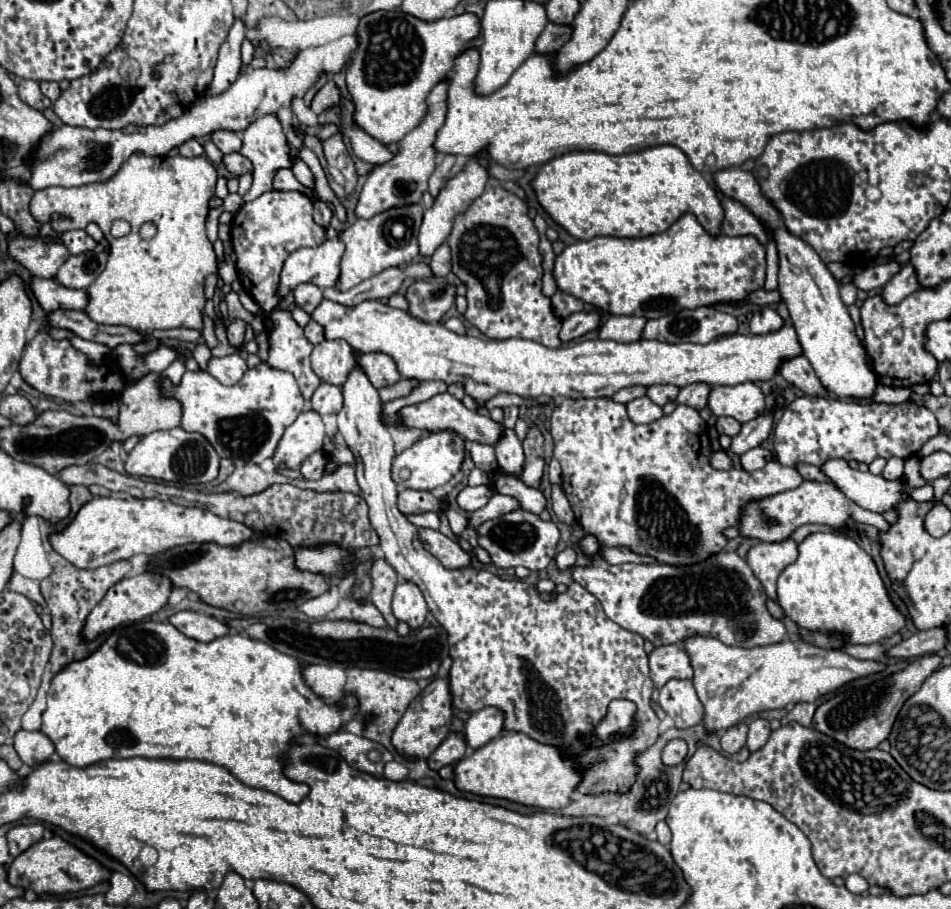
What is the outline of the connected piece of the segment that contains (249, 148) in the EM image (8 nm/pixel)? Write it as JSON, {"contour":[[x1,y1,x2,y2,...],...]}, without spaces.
{"contour":[[269,114,269,116,263,116,255,122,251,122,243,134,241,134,241,140,243,140,243,146,241,146,241,154,245,158,249,158,253,162,253,186,251,190,243,196,245,202,251,202,255,198,259,198,263,192,271,190,271,182,273,182,273,176,279,168,291,168,291,160,289,160,289,144,287,144,287,138,283,134,283,128,277,120,275,114]]}

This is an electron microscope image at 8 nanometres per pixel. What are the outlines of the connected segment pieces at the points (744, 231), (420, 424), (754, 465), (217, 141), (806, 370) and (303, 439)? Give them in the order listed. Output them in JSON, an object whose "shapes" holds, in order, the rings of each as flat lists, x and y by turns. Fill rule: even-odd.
{"shapes":[[[719,194,721,204,725,208,725,220,721,226,721,232,727,236,755,236,759,244,767,244,767,234,761,226,761,222,745,208,741,206,737,200,725,198,723,194]],[[437,394,435,398,427,400,427,402,421,402,419,406,409,406,407,410,403,410,401,414,403,418,403,424,409,426,409,428,427,428,429,432,439,432,439,430,455,430,457,434,465,436,465,440,469,442,479,442,479,444,489,444,493,446,495,442,499,442,499,438,503,436,503,424,491,420,489,416,481,416,479,412,475,410,467,410,461,400,453,398,451,394]],[[763,446,751,448,749,452,741,454,741,466,743,466,743,470,747,470,747,472,761,470,769,460,773,460,773,454,771,454,771,450,767,450,767,448,763,448]],[[217,130,215,134,211,134,211,142,223,152,237,152,239,150,239,134,231,132,231,130]],[[795,356,795,358,781,362,779,372,789,384,797,386,799,390,803,390,809,396,825,396,827,394,827,390,821,386,819,378,815,376,815,372,805,356]],[[305,410,297,420,285,430,279,446,273,454,273,464,289,470,299,470,301,464,317,450,323,448,325,430,321,416,315,410]]]}

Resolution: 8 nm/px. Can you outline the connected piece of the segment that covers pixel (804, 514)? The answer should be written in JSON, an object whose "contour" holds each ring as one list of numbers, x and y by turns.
{"contour":[[803,482,795,490,785,490,785,492,761,498,761,500,747,502,741,508,737,530,741,532,743,538,755,538,759,542,783,542,803,524,827,524,827,526,839,528,847,524,849,520,867,522,881,532,887,532,891,528,891,524,881,514,863,510,855,506,853,502,849,502,837,486,827,484,827,482]]}

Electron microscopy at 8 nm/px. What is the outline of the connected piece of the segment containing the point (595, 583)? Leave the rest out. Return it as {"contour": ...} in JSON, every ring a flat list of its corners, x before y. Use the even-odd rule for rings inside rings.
{"contour":[[719,552,693,566,671,566,671,564,607,564,597,562,585,568,573,568,573,580,587,588,603,606,605,614,629,632,637,632,653,646,667,646,685,642,691,636,711,636,727,646,757,648,777,644,785,638,785,626,773,618,767,610,767,594,763,584,757,580,747,560,735,552]]}

